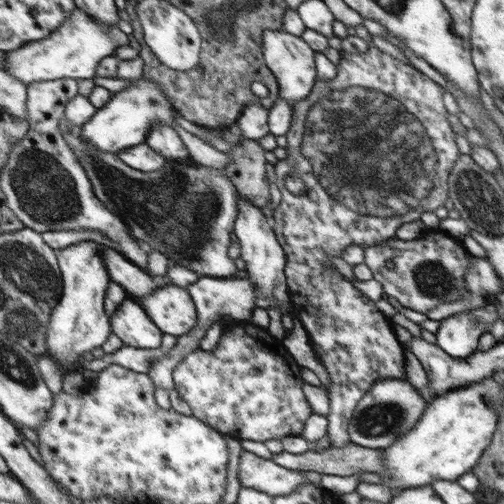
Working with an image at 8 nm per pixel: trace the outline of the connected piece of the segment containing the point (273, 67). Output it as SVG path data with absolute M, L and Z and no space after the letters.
M267 30L263 38L263 56L267 68L279 80L279 98L285 100L290 107L300 100L305 100L318 82L315 68L316 53L308 46L300 35L290 34L284 30Z

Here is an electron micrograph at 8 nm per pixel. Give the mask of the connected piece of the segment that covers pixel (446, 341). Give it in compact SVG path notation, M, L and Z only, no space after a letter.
M463 311L441 320L435 344L452 358L463 359L477 350L480 336L488 332L472 313Z

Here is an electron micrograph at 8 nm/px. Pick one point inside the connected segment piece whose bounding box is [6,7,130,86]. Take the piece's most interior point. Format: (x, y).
(75, 50)

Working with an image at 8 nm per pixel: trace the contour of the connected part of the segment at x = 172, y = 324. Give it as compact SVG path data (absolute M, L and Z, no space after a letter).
M170 283L154 289L152 294L137 301L146 308L163 335L176 338L188 334L196 326L195 301L188 293L185 288Z

